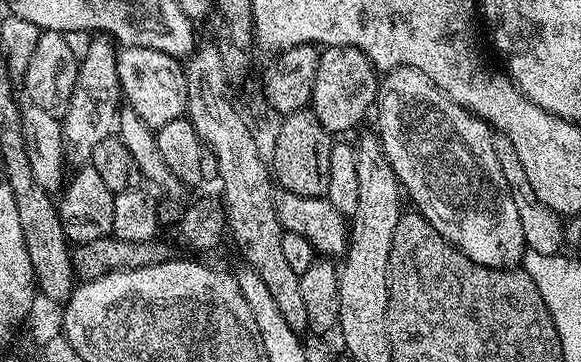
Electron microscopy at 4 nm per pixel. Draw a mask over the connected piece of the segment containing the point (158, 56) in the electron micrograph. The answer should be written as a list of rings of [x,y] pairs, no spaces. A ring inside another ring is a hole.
[[[124,47],[116,56],[118,81],[123,102],[150,128],[158,128],[175,119],[185,118],[188,110],[188,82],[185,64],[173,55],[158,53],[158,49]]]

